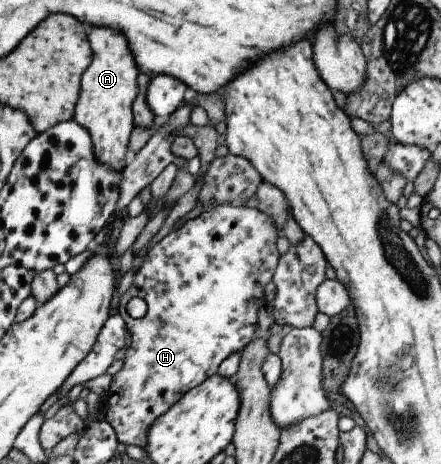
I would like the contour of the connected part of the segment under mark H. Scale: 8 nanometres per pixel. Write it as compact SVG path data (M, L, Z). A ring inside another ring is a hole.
M216 205L210 210L202 212L193 218L193 220L187 220L184 224L177 228L177 230L172 230L165 236L161 238L159 242L155 242L151 248L148 248L145 258L143 258L143 263L140 268L134 273L133 281L131 285L123 295L120 296L119 301L114 307L114 312L118 313L123 320L126 332L129 335L129 346L125 349L123 364L119 368L118 372L113 374L111 378L111 384L107 391L100 397L100 415L99 419L107 422L113 431L115 432L116 440L125 446L137 446L138 448L143 448L145 446L145 434L149 430L151 422L155 422L157 416L165 413L185 392L192 390L202 384L207 378L215 375L217 373L218 367L225 358L229 357L229 354L240 354L240 352L255 338L257 335L257 312L259 308L265 304L263 286L268 282L272 281L272 276L276 268L278 259L280 258L279 252L276 248L276 240L279 237L277 232L275 232L275 226L271 226L271 221L267 218L267 215L255 208L246 208L244 205L233 206L233 205ZM132 297L138 297L145 302L147 306L147 312L142 318L133 319L129 317L126 310L126 304Z

